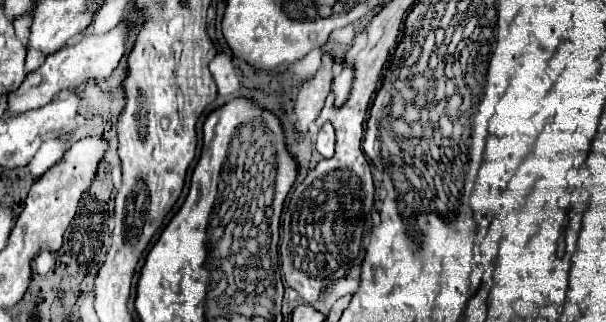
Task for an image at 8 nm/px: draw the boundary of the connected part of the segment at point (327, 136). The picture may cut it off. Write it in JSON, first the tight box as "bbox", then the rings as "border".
{"bbox":[317,123,335,157],"border":[[[325,123],[317,135],[317,151],[323,157],[333,157],[333,153],[335,153],[335,129],[331,123]]]}

